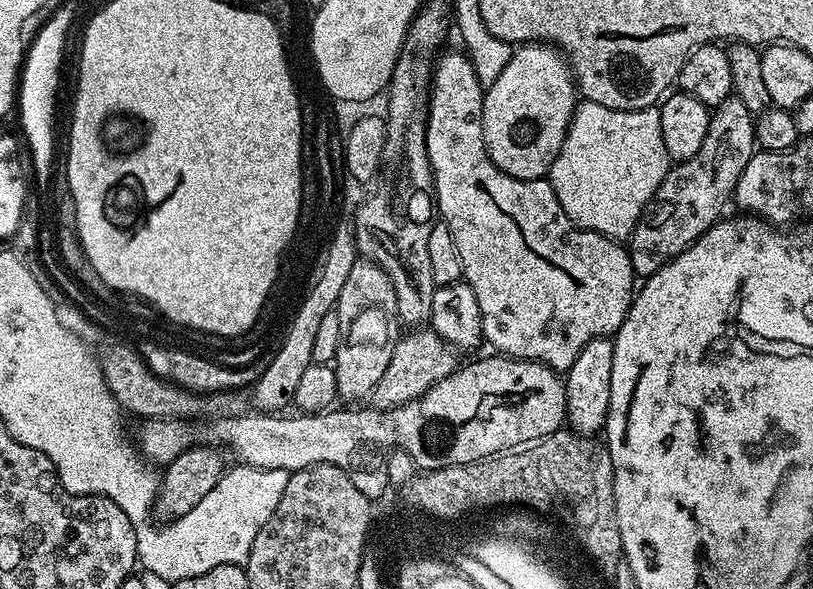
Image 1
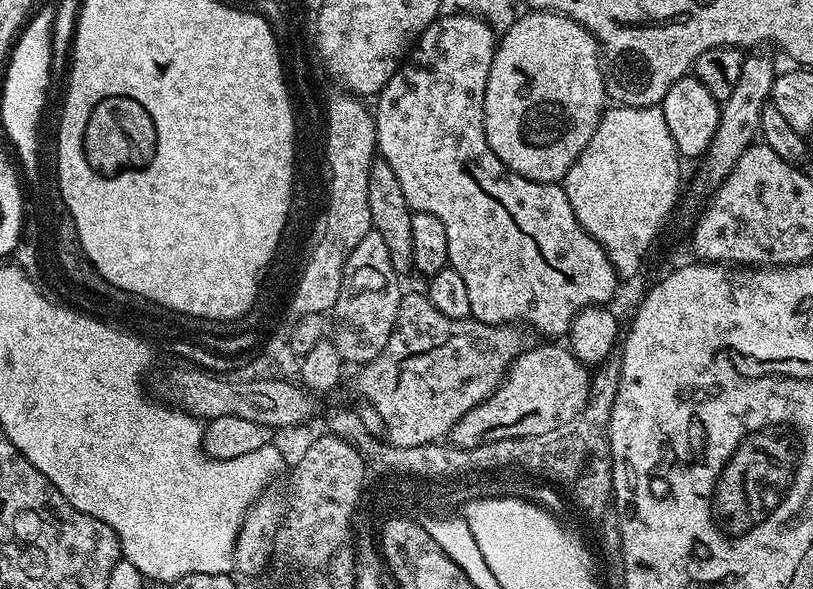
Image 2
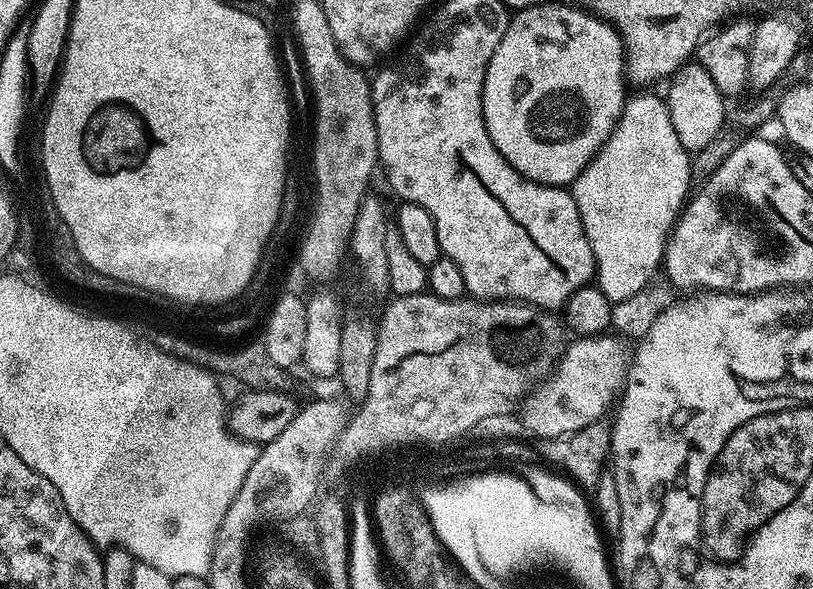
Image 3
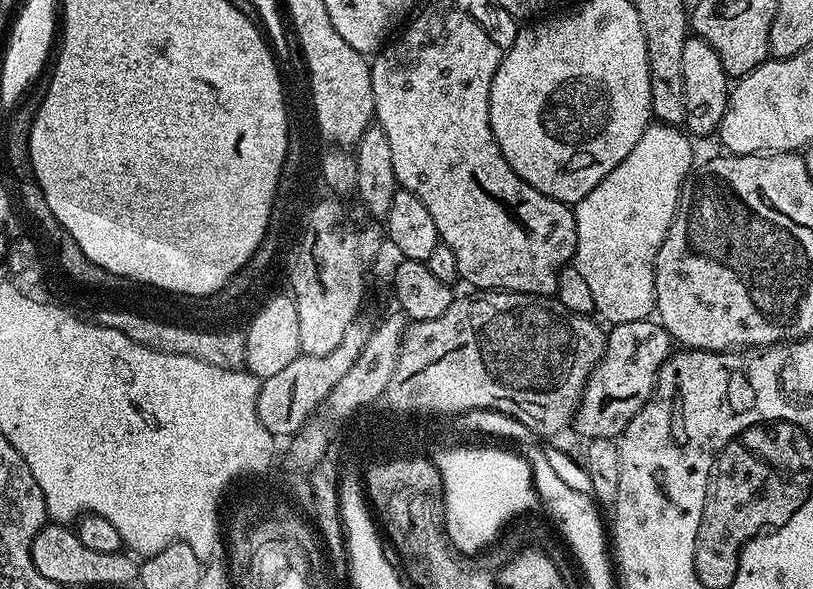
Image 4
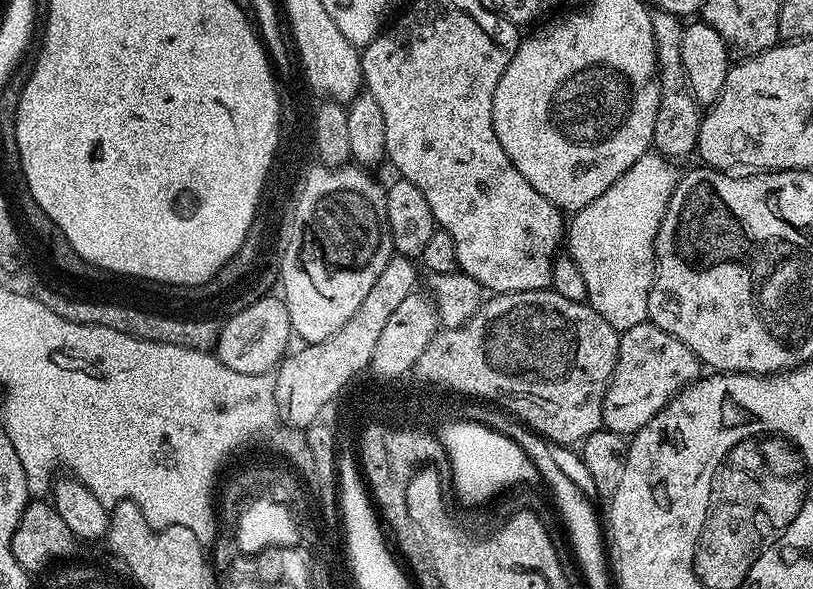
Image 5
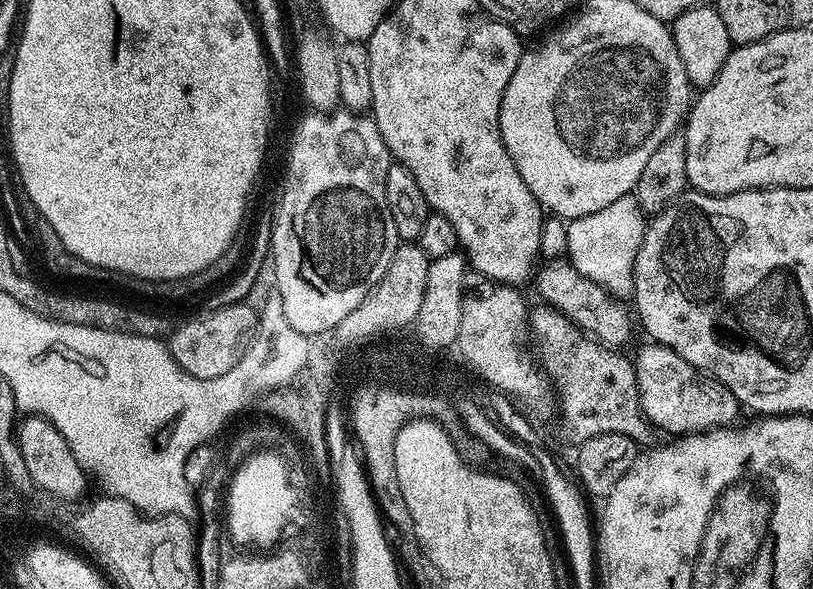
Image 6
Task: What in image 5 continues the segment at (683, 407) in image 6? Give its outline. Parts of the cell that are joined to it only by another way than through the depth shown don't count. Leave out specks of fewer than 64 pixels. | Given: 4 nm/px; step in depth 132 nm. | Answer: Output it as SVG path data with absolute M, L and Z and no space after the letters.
M651 322L630 326L630 330L620 333L618 362L604 399L603 427L619 436L631 437L654 414L668 407L681 390L701 379L700 371L700 359L666 330Z

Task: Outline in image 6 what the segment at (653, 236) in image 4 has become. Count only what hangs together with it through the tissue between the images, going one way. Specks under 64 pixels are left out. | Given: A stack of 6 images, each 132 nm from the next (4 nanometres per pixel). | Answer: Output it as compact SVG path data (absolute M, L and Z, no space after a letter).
M629 194L610 202L594 214L586 214L577 220L567 221L568 254L567 259L590 282L602 286L602 290L615 298L631 297L634 292L634 274L638 250L644 241L646 213L635 195Z

